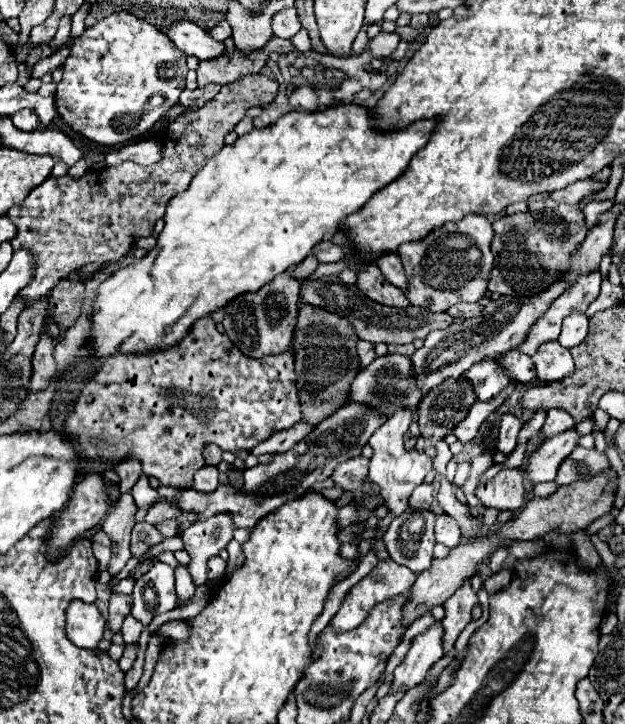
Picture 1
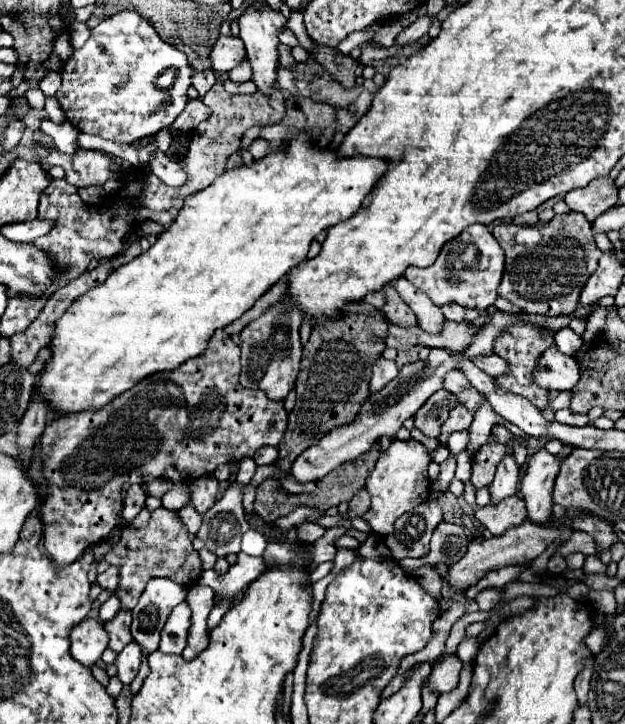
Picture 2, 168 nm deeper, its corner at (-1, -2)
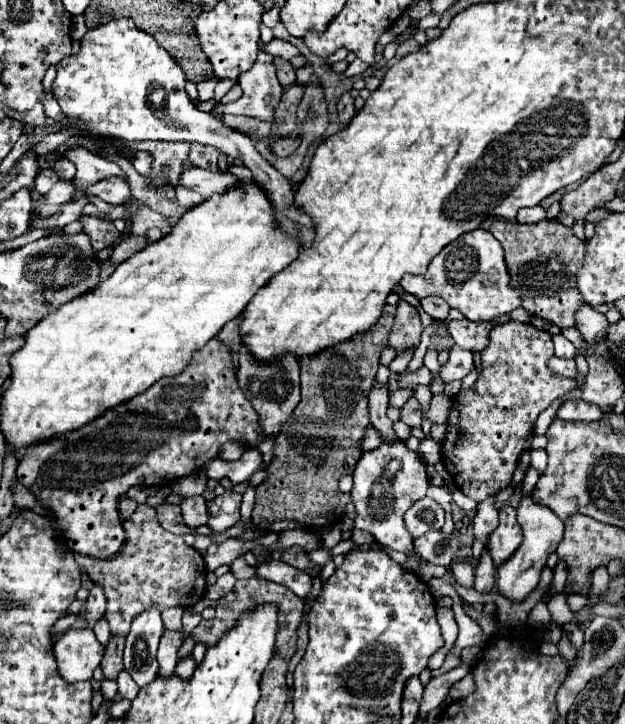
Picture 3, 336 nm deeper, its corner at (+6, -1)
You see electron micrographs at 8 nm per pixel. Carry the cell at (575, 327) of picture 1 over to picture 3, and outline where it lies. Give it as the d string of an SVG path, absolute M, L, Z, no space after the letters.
M556 335L556 337L552 337L552 341L554 341L556 357L562 357L562 359L574 359L576 357L574 345L564 335Z

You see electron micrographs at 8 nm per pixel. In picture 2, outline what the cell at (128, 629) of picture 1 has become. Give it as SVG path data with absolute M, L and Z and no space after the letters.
M131 640L129 646L125 646L115 660L115 666L119 670L117 676L123 684L129 684L135 678L139 670L139 662L141 662L141 646L137 646L137 642Z

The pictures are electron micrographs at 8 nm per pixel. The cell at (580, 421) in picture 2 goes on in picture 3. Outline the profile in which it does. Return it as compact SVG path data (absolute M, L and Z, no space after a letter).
M568 399L558 409L558 417L568 421L598 421L602 417L602 411L594 403L588 403L582 399Z

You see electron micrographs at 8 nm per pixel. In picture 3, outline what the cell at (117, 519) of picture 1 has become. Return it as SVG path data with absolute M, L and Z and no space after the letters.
M94 585L94 587L90 589L90 595L88 595L88 599L86 599L84 609L86 609L86 615L84 615L84 617L86 617L88 629L94 629L96 621L102 619L104 611L106 611L106 597L104 597L104 591L102 591L100 585Z

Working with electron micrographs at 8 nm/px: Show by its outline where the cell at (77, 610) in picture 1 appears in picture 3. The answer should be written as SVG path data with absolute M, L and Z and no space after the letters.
M70 629L54 643L54 657L58 663L58 673L66 677L68 683L90 681L94 669L100 665L104 647L98 643L94 631Z

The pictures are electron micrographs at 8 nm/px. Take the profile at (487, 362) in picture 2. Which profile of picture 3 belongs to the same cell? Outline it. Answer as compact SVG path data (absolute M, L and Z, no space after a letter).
M456 345L450 349L450 359L444 367L440 367L440 371L432 373L432 383L436 379L442 379L444 385L456 381L456 379L464 379L466 373L470 373L470 369L474 367L472 361L472 351L468 349L458 349Z

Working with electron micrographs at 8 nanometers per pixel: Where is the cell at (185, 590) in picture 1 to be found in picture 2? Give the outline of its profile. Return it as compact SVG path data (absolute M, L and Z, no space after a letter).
M181 602L173 608L171 616L167 618L163 630L161 630L161 642L159 650L167 654L181 654L187 644L187 630L191 622L191 608L187 602Z

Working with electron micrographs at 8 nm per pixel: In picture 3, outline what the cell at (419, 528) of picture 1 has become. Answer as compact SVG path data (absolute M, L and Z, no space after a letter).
M430 497L416 501L404 517L406 529L412 533L412 537L420 537L426 531L434 529L432 525L444 525L444 509Z

